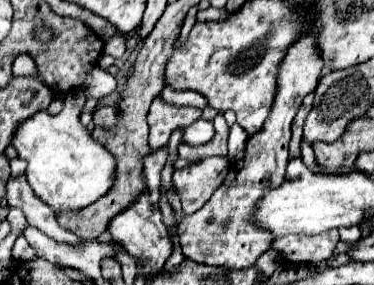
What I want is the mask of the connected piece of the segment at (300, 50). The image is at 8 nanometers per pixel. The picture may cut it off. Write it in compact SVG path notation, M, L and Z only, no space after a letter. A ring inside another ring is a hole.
M313 35L301 37L281 61L281 73L277 77L279 91L277 101L261 129L261 133L249 137L247 155L241 163L235 163L229 169L225 181L217 187L211 199L193 215L185 215L179 223L179 245L185 257L195 263L215 265L225 269L247 269L255 265L255 261L269 249L273 237L269 233L257 233L253 225L245 225L245 217L249 217L249 209L253 209L253 201L279 185L281 177L285 177L285 165L289 163L289 139L291 139L291 121L301 107L301 101L307 93L311 93L321 75L321 57L317 57L317 43ZM229 221L229 229L221 229L221 225Z

